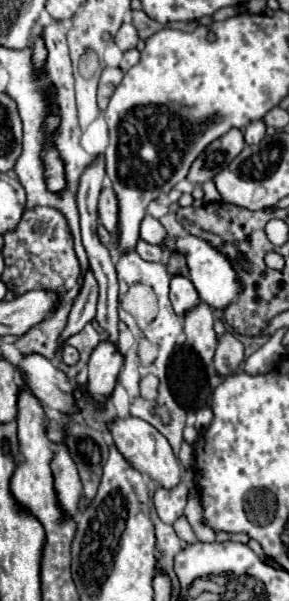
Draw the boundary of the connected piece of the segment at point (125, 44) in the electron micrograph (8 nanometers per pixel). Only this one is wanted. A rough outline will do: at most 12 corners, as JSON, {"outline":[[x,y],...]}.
{"outline":[[123,24],[115,34],[121,50],[137,46],[139,36],[133,24]]}

